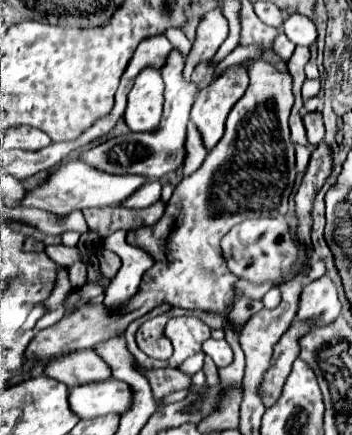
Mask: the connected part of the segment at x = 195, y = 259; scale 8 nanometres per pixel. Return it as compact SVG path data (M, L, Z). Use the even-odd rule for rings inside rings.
M253 61L249 65L249 87L227 115L219 145L209 151L195 173L175 187L159 223L127 233L129 243L147 249L155 257L155 265L143 275L139 291L119 313L107 309L103 303L81 305L59 323L39 331L25 355L47 361L67 351L89 349L115 337L133 319L163 303L205 311L225 311L231 307L237 277L223 261L221 239L247 217L283 217L295 185L295 147L287 125L293 107L291 87L293 77L289 71L281 71L269 61Z

